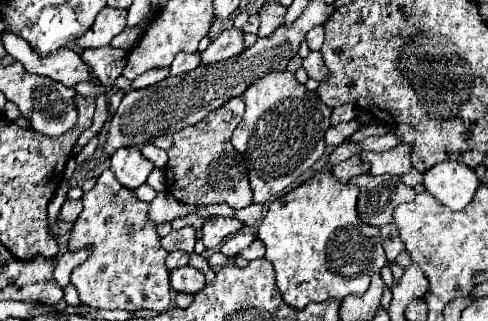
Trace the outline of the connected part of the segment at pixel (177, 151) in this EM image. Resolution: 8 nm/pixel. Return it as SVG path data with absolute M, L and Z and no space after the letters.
M231 98L225 106L209 112L195 126L187 126L175 134L163 134L155 138L155 146L169 154L165 166L167 192L171 192L179 202L187 204L229 204L239 210L251 204L251 188L247 170L241 154L231 146L231 134L243 118L243 98Z

